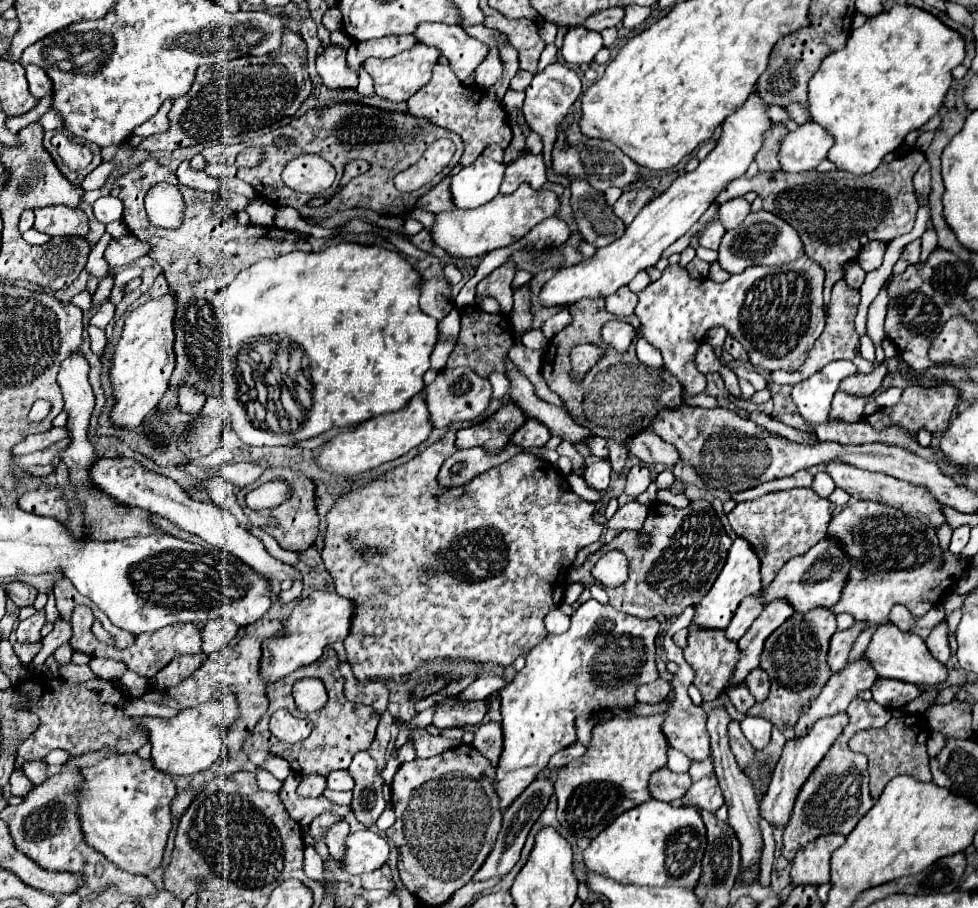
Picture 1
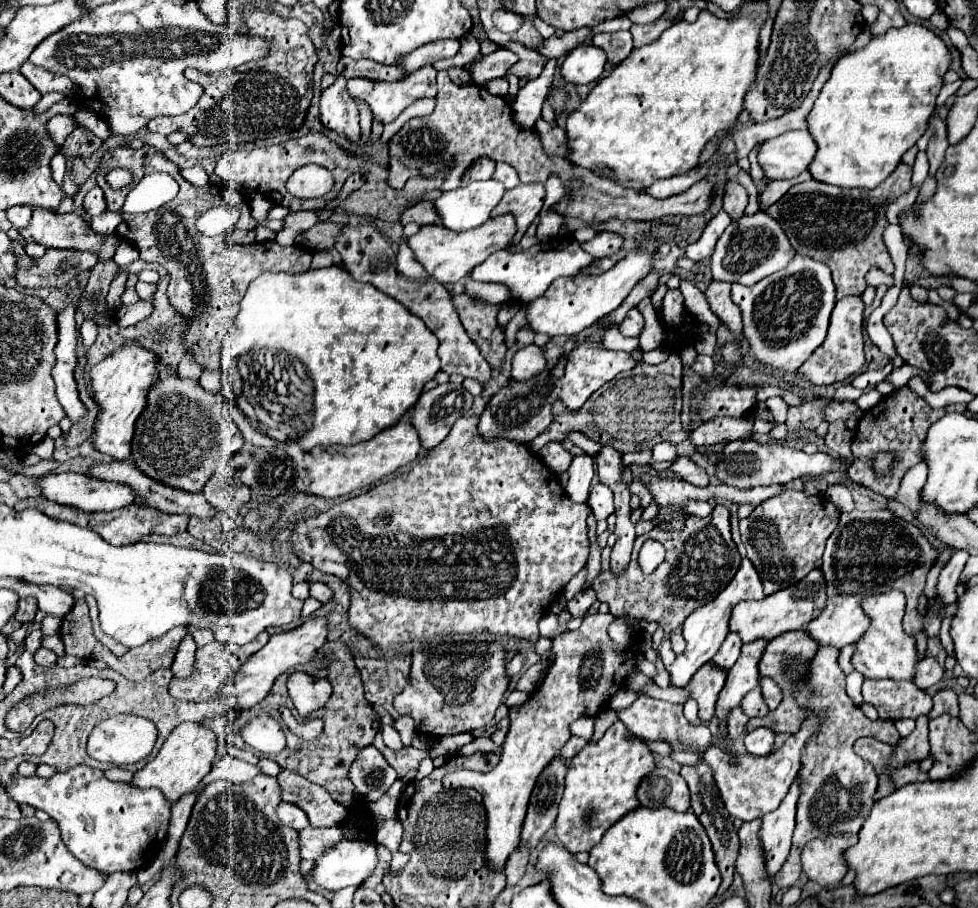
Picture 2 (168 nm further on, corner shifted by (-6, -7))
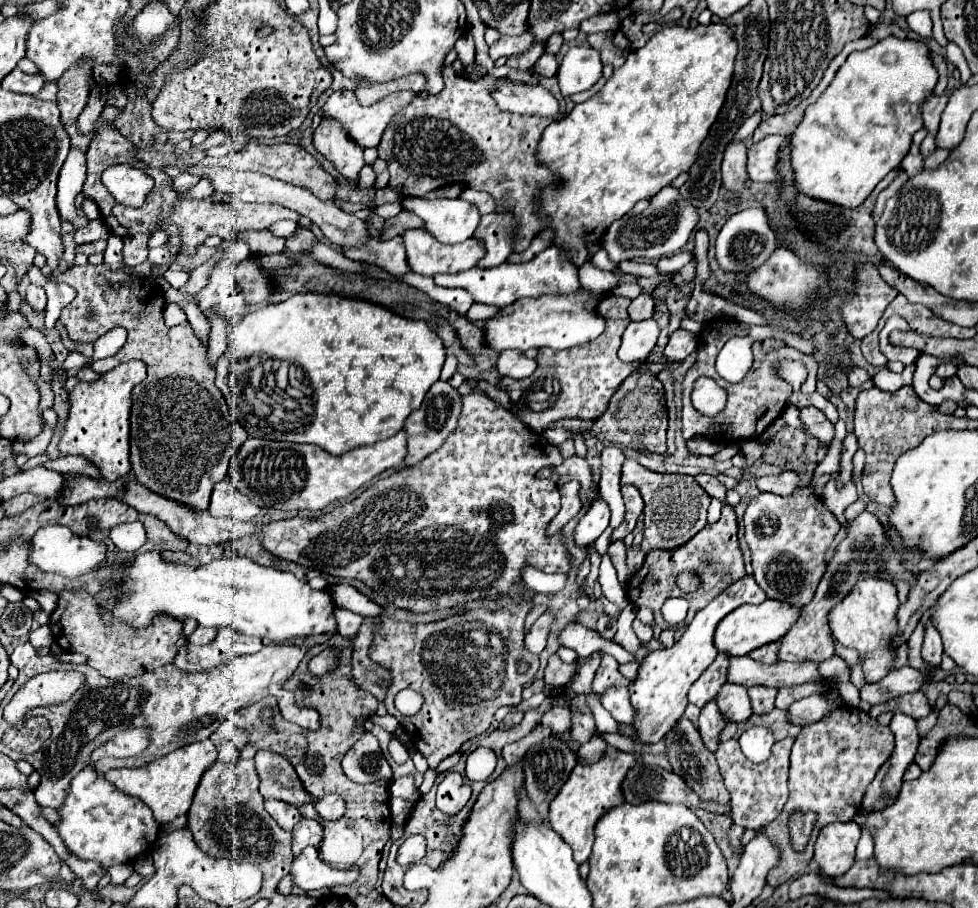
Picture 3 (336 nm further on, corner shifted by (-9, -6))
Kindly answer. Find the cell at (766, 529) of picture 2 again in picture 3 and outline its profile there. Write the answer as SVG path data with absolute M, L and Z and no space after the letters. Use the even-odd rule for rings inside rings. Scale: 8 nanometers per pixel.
M797 488L789 496L761 492L745 510L745 538L751 548L753 576L767 598L805 606L825 572L825 554L841 530L839 520L809 488Z

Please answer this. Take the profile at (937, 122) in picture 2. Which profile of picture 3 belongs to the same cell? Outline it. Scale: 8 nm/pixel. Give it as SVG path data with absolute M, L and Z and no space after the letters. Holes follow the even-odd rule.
M931 96L925 106L923 106L923 120L925 120L925 128L929 134L937 134L939 130L939 122L941 122L941 112L947 104L947 96Z

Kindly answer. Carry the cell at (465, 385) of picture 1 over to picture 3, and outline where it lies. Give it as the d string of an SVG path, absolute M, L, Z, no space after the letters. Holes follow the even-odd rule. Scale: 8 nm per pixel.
M435 382L431 386L431 390L427 392L423 404L419 410L411 412L411 416L405 422L405 430L407 430L407 466L413 466L417 462L421 462L425 456L429 456L431 452L439 450L441 444L445 442L445 438L455 430L457 420L461 416L461 394L459 390L455 390L449 382Z

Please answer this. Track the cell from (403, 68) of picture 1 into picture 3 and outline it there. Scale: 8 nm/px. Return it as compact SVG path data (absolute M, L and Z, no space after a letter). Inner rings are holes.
M341 88L341 90L335 90L329 96L329 100L325 102L323 116L333 116L335 120L343 122L343 128L347 132L351 132L351 138L355 138L355 142L359 142L363 148L371 148L371 146L377 146L381 142L381 136L383 136L385 128L389 126L389 122L393 120L393 116L399 110L403 110L405 106L409 106L415 96L417 96L417 92L413 92L413 90L401 90L401 92L393 92L393 94L385 96L383 100L379 100L379 102L375 102L371 106L363 106L357 100L357 96L355 96L353 90Z

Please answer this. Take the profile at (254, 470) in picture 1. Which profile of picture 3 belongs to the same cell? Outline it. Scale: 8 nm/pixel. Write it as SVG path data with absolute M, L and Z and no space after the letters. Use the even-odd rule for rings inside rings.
M221 480L213 486L209 512L215 514L217 518L231 516L247 522L259 514L259 506L255 506L247 496L243 496L237 488L233 488L229 480Z

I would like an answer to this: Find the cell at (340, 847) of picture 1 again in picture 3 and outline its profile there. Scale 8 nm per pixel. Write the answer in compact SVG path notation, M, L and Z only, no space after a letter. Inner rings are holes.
M303 818L293 828L293 854L299 856L307 846L319 846L323 842L323 826L317 820Z

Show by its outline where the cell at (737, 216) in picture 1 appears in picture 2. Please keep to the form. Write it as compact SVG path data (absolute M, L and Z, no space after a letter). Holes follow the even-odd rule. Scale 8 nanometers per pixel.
M726 181L724 187L724 211L736 221L744 215L744 209L748 205L748 193L738 181Z

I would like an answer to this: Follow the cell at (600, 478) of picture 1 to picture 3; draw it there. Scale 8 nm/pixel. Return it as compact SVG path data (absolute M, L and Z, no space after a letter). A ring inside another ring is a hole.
M597 496L575 530L575 542L579 546L589 546L591 542L595 542L599 534L609 526L609 518L611 518L609 504L601 496Z

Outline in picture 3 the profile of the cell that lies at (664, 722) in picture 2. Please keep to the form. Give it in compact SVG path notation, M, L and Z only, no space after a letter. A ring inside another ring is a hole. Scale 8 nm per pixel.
M609 688L603 692L603 708L611 712L611 716L621 724L633 724L639 716L637 710L629 702L629 690L627 688Z

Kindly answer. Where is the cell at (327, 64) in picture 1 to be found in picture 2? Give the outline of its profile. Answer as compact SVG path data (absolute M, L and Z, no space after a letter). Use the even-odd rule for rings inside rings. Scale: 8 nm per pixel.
M338 75L334 85L322 93L320 99L320 121L326 129L342 133L348 141L356 143L360 139L360 125L358 125L358 107L348 97L346 79Z

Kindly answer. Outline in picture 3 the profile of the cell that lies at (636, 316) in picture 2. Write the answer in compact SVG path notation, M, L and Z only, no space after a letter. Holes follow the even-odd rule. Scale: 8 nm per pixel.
M653 318L631 322L623 332L623 344L619 348L619 358L625 362L645 360L655 348L659 338L659 326Z

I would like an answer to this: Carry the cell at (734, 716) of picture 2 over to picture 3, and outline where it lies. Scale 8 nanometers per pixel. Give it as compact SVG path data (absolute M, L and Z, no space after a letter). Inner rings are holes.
M727 682L719 694L717 694L717 704L721 714L729 720L729 722L747 722L747 718L753 714L751 710L751 702L747 696L747 690L743 686L735 686L731 682Z

